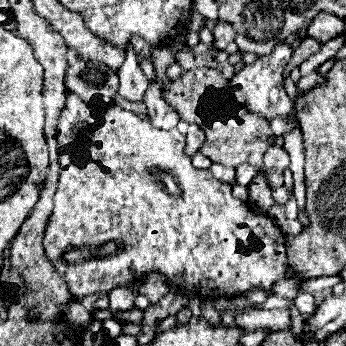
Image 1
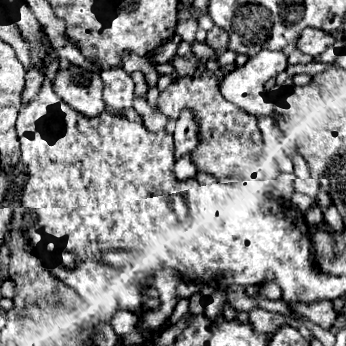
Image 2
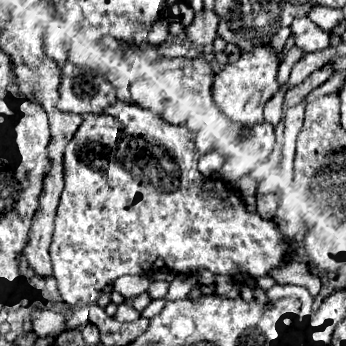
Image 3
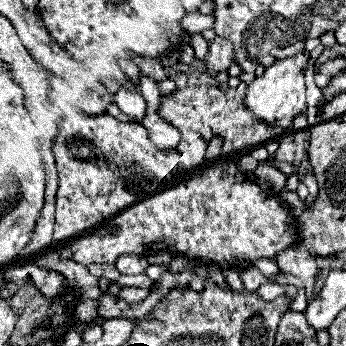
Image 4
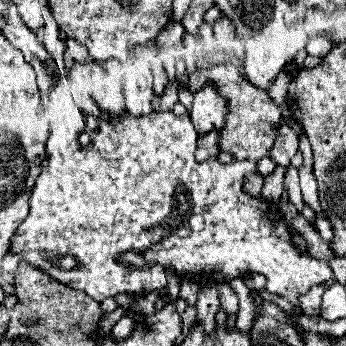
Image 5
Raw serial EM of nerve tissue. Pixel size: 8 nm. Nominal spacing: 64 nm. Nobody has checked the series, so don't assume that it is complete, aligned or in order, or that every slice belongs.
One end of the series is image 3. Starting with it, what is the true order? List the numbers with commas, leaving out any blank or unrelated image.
3, 4, 1, 2, 5

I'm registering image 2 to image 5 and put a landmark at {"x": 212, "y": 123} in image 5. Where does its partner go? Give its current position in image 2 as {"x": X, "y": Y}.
{"x": 194, "y": 138}

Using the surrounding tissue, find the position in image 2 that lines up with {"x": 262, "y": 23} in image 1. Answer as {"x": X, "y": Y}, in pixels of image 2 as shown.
{"x": 249, "y": 33}

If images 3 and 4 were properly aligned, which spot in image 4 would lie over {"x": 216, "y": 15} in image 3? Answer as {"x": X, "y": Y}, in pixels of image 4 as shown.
{"x": 226, "y": 43}

